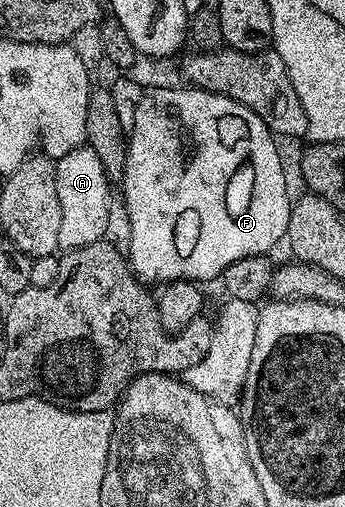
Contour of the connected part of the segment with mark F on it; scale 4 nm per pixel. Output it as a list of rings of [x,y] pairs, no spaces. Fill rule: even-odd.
[[[120,79],[116,83],[116,87],[111,88],[112,96],[114,97],[114,105],[118,105],[118,121],[122,121],[122,129],[124,130],[124,138],[128,141],[128,148],[126,149],[126,165],[124,166],[124,178],[122,186],[124,186],[124,211],[128,214],[128,247],[126,246],[126,258],[128,264],[132,266],[132,271],[135,273],[137,279],[145,285],[163,285],[166,283],[173,283],[175,279],[190,279],[193,281],[205,281],[204,279],[219,280],[226,268],[234,265],[234,261],[242,261],[242,257],[254,257],[255,255],[268,255],[271,252],[271,247],[276,242],[283,240],[288,233],[288,222],[290,221],[290,213],[292,212],[292,204],[294,202],[293,196],[288,196],[288,175],[284,172],[284,159],[280,156],[280,151],[276,148],[277,140],[274,138],[271,131],[264,126],[262,117],[258,117],[246,105],[242,105],[238,101],[234,101],[225,95],[219,95],[213,91],[203,91],[200,87],[193,87],[191,85],[183,85],[184,87],[147,87],[144,83],[135,83],[132,79]],[[248,163],[248,167],[252,170],[252,184],[249,187],[241,189],[237,195],[228,195],[228,190],[232,187],[232,178],[236,175],[236,170],[239,167],[244,167]]]

